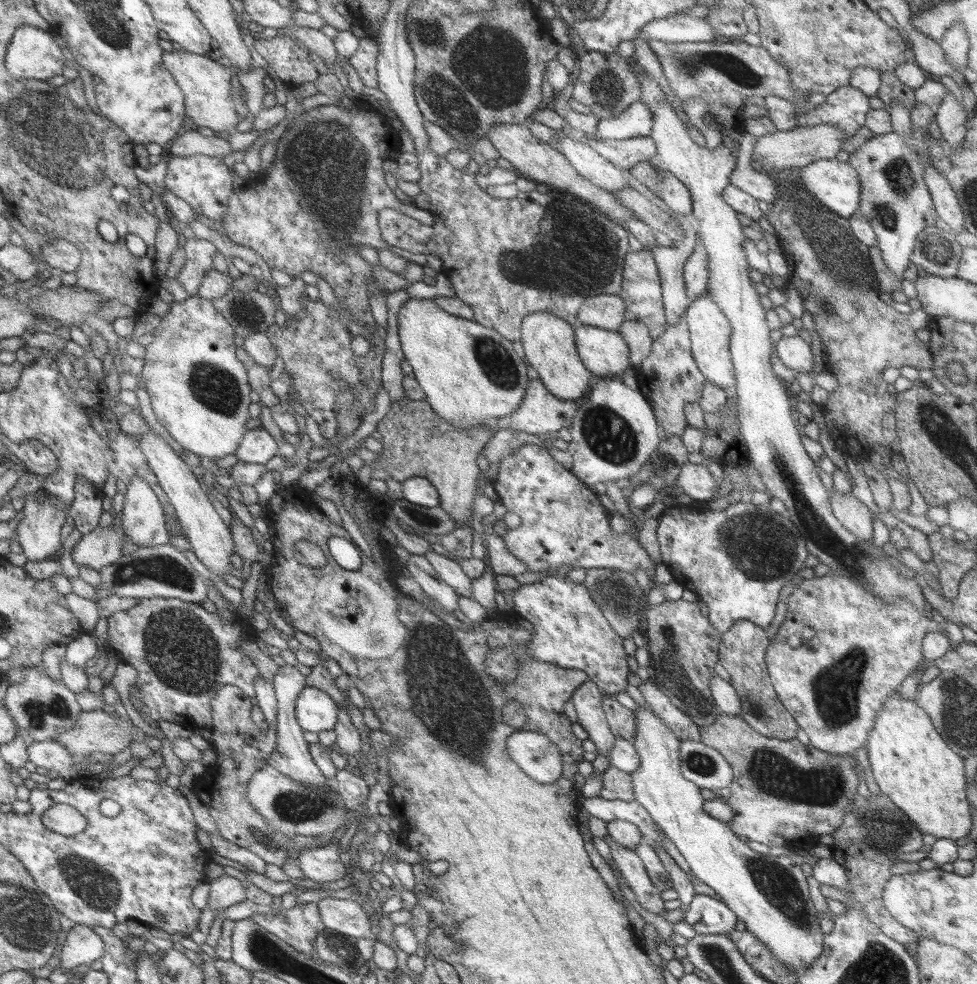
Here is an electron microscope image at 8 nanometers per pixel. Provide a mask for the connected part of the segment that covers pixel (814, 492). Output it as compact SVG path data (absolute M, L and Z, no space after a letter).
M641 68L636 71L641 85L639 100L650 108L652 114L649 137L656 148L653 159L689 191L692 201L690 212L697 223L696 236L706 254L705 293L729 323L728 351L735 380L732 391L735 393L736 420L749 464L765 484L765 493L785 505L786 515L805 542L805 551L821 564L829 566L829 573L850 578L882 602L893 602L895 599L907 601L921 613L924 598L915 583L915 572L895 557L885 555L871 542L853 537L832 515L829 495L817 476L816 464L805 454L800 428L791 420L792 396L785 391L785 386L774 375L769 363L769 355L774 350L771 350L770 330L765 322L766 311L761 307L758 294L747 275L748 264L742 249L746 238L737 213L721 200L721 191L728 185L729 175L736 164L732 152L738 151L739 134L723 131L720 144L711 150L693 143L657 83Z

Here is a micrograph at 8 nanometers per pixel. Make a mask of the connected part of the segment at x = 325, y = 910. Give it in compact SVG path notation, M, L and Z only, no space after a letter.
M324 898L318 903L321 921L326 929L336 931L340 935L346 935L353 939L374 938L377 936L371 930L371 919L367 912L361 908L361 904L351 898Z

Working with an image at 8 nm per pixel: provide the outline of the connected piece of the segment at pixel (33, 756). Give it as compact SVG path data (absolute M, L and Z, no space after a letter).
M56 739L33 741L28 746L28 757L39 768L55 770L68 782L79 776L74 767L76 762L72 754L65 748L63 742L57 742Z

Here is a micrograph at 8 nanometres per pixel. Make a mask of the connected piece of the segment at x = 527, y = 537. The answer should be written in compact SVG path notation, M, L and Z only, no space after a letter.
M546 443L540 447L525 444L514 456L509 456L501 461L500 472L493 480L497 489L499 500L509 512L515 513L521 519L521 525L517 528L508 528L507 532L500 536L506 545L506 549L513 556L525 564L529 571L549 572L561 566L573 566L573 568L603 568L619 570L621 572L633 572L642 570L648 576L649 586L654 585L655 565L649 555L635 541L632 533L617 535L609 527L609 512L605 509L605 502L597 495L599 491L589 490L583 480L578 478L569 469L569 466L561 466L553 454L546 450Z

